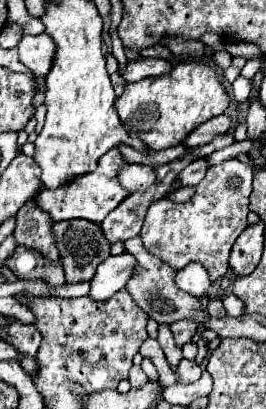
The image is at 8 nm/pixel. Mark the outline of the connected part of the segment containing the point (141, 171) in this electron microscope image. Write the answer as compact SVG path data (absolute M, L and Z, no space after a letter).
M125 165L119 173L119 181L127 191L139 191L139 189L147 189L149 185L155 183L155 173L153 167L145 167L145 165Z

